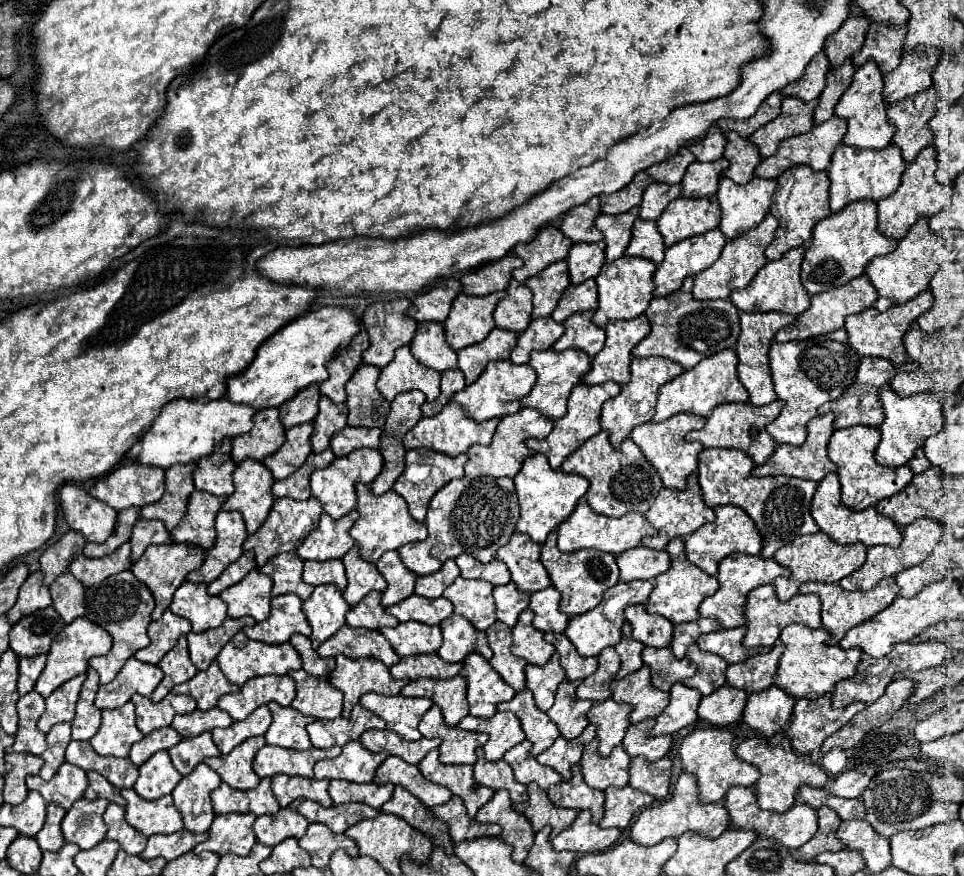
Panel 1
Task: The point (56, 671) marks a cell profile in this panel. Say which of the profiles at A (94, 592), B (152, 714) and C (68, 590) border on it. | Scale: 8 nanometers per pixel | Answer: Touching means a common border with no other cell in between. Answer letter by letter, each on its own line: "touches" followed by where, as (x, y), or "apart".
A: touches (107, 632)
B: apart
C: touches (74, 618)

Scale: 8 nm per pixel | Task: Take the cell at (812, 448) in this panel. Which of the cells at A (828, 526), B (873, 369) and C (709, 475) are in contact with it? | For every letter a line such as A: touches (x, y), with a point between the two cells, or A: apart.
A: touches (826, 476)
B: touches (834, 417)
C: touches (781, 474)

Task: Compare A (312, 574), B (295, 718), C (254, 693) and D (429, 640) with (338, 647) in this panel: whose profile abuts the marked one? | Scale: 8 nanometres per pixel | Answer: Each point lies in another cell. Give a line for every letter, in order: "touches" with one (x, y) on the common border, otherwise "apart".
A: apart
B: apart
C: apart
D: touches (389, 644)

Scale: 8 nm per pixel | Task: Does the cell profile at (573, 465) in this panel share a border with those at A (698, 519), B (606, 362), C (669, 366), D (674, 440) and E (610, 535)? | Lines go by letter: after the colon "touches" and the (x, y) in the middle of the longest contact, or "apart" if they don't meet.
A: touches (653, 501)
B: apart
C: touches (611, 443)
D: touches (647, 460)
E: touches (609, 516)

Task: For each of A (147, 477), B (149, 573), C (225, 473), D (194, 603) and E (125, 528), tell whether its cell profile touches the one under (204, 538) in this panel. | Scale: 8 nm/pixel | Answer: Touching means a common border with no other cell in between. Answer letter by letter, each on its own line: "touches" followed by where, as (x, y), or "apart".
A: apart
B: touches (189, 544)
C: touches (210, 492)
D: apart
E: apart

